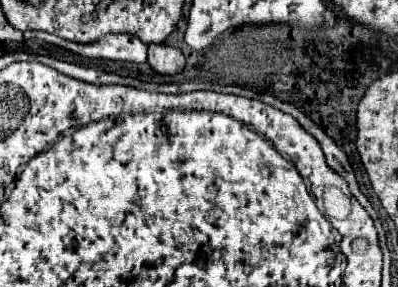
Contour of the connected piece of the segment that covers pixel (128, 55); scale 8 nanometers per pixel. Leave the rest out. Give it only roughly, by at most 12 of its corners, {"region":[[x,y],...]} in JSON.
{"region":[[115,33],[85,43],[91,59],[147,61],[147,45]]}

